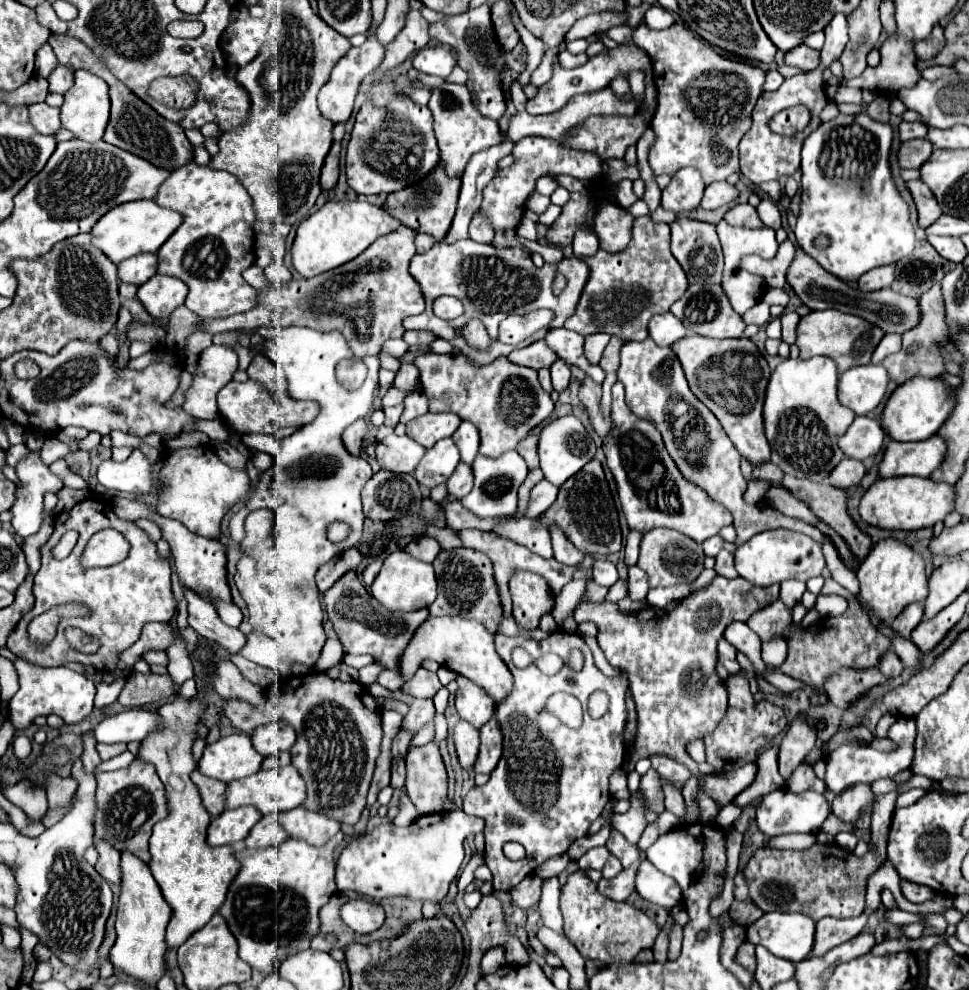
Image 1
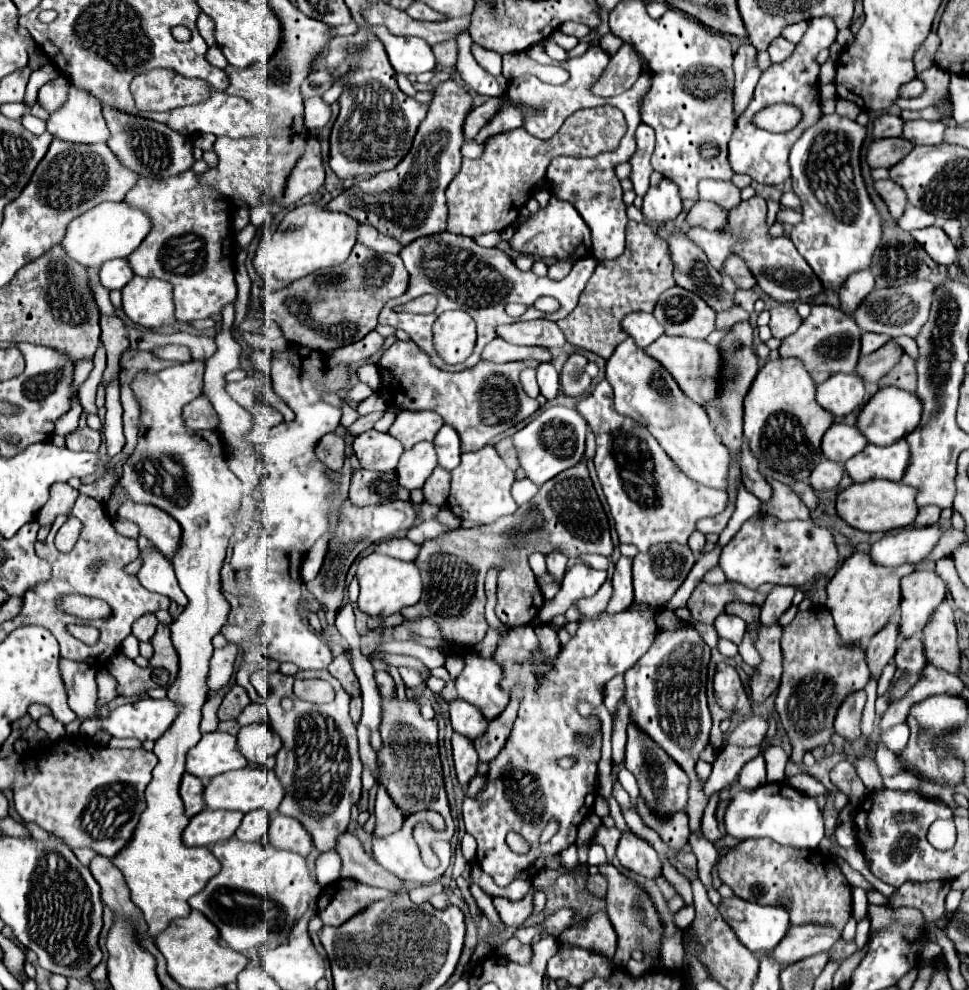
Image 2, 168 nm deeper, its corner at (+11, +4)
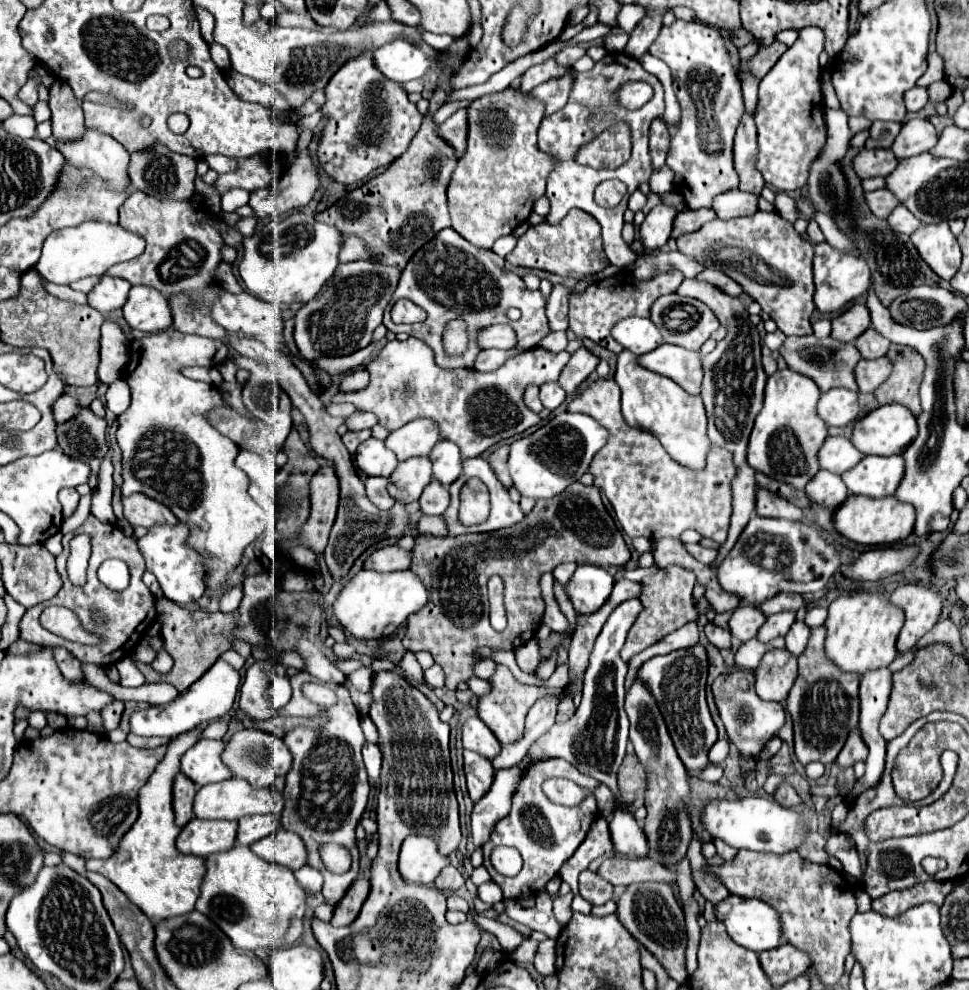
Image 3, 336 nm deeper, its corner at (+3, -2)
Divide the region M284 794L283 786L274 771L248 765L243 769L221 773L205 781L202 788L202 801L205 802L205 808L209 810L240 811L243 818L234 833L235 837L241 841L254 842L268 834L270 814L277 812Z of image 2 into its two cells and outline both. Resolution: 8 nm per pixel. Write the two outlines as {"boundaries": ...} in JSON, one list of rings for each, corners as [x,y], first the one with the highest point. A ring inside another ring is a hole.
{"boundaries":[[[[248,765],[243,769],[221,773],[205,781],[202,788],[202,801],[205,802],[205,808],[209,810],[240,811],[244,814],[255,809],[263,809],[273,814],[277,812],[284,794],[283,786],[274,771]]],[[[255,809],[243,814],[241,824],[234,834],[241,841],[259,841],[268,834],[269,826],[270,814],[263,809]]]]}

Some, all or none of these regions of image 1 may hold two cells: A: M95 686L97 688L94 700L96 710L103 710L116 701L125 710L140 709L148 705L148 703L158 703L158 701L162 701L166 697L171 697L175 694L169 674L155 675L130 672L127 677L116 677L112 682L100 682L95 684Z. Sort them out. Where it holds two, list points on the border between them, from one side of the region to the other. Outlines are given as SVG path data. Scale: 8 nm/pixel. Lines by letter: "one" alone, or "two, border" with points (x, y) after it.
A: two, border (126, 677), (122, 689), (117, 700)

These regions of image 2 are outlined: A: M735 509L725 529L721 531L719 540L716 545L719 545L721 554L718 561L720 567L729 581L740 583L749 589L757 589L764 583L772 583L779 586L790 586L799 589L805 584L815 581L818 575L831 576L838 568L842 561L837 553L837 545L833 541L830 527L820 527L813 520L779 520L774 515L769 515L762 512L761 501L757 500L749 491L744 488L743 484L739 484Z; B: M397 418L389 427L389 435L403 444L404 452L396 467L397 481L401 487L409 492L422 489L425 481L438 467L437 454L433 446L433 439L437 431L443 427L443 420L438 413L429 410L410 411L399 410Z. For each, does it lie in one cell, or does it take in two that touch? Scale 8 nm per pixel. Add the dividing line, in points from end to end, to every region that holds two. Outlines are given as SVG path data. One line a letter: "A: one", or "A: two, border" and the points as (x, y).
A: two, border (761, 512), (750, 516), (722, 548)
B: two, border (431, 442), (429, 440), (422, 440), (404, 450)

